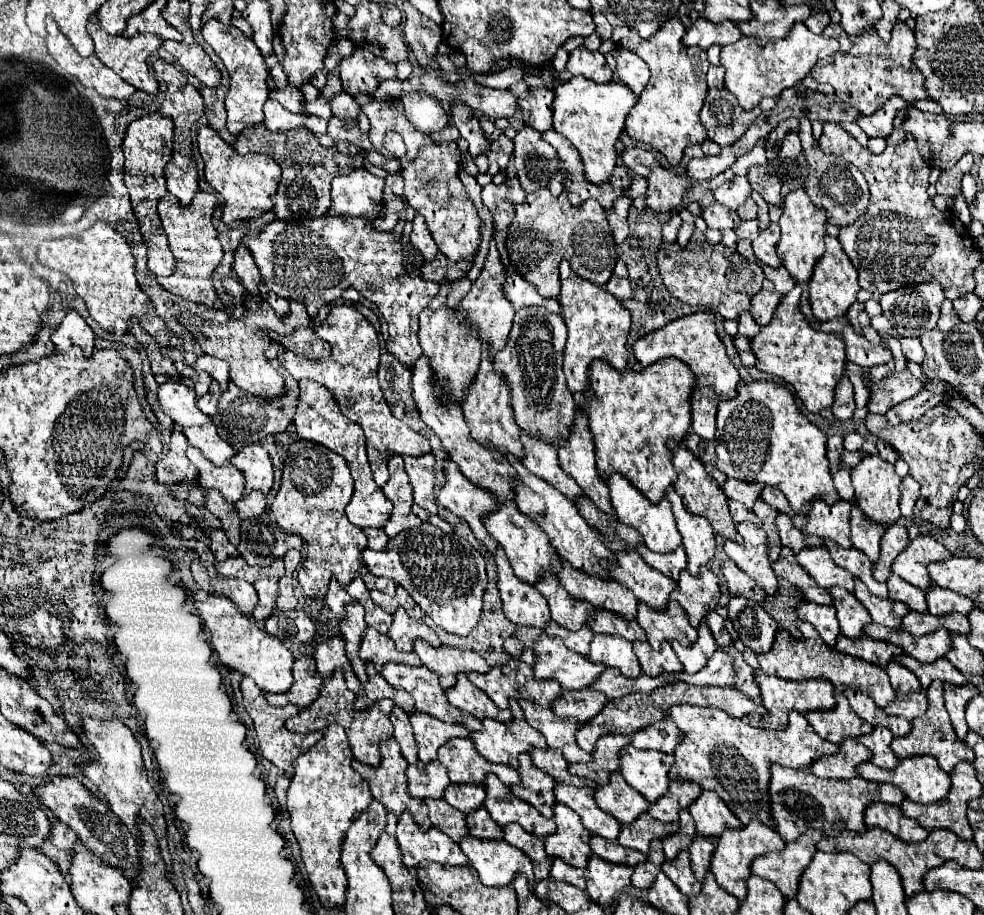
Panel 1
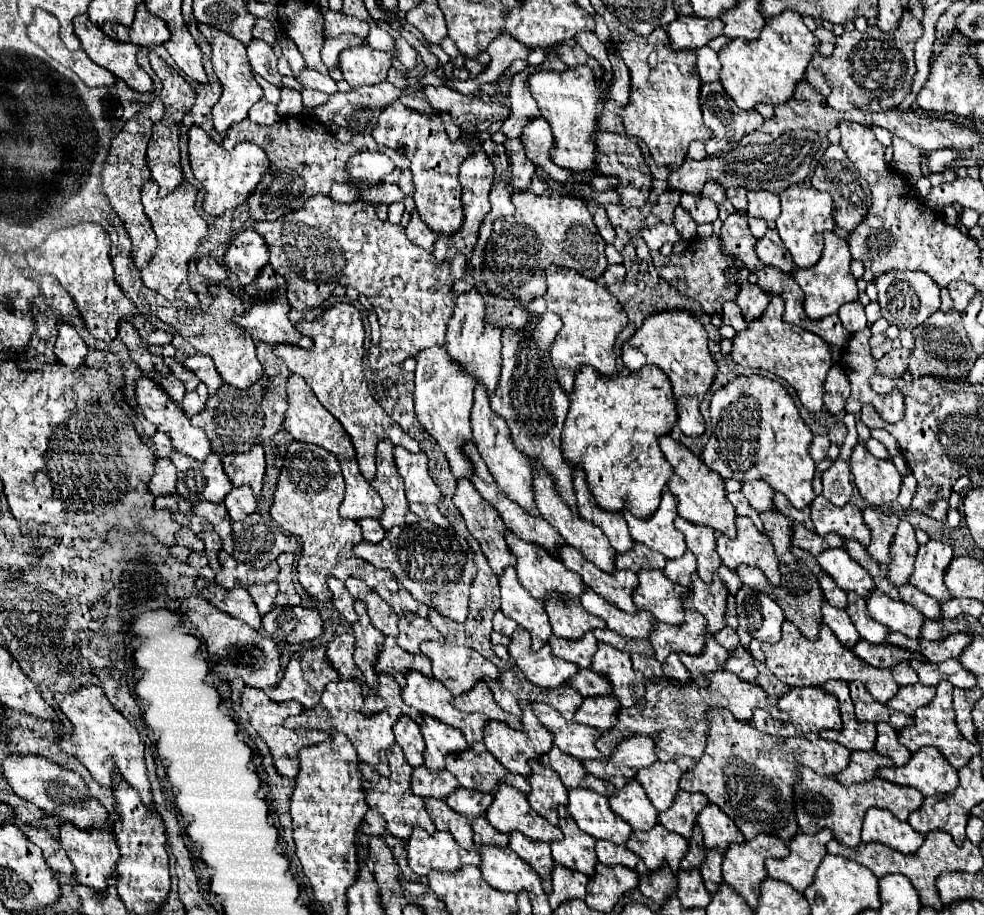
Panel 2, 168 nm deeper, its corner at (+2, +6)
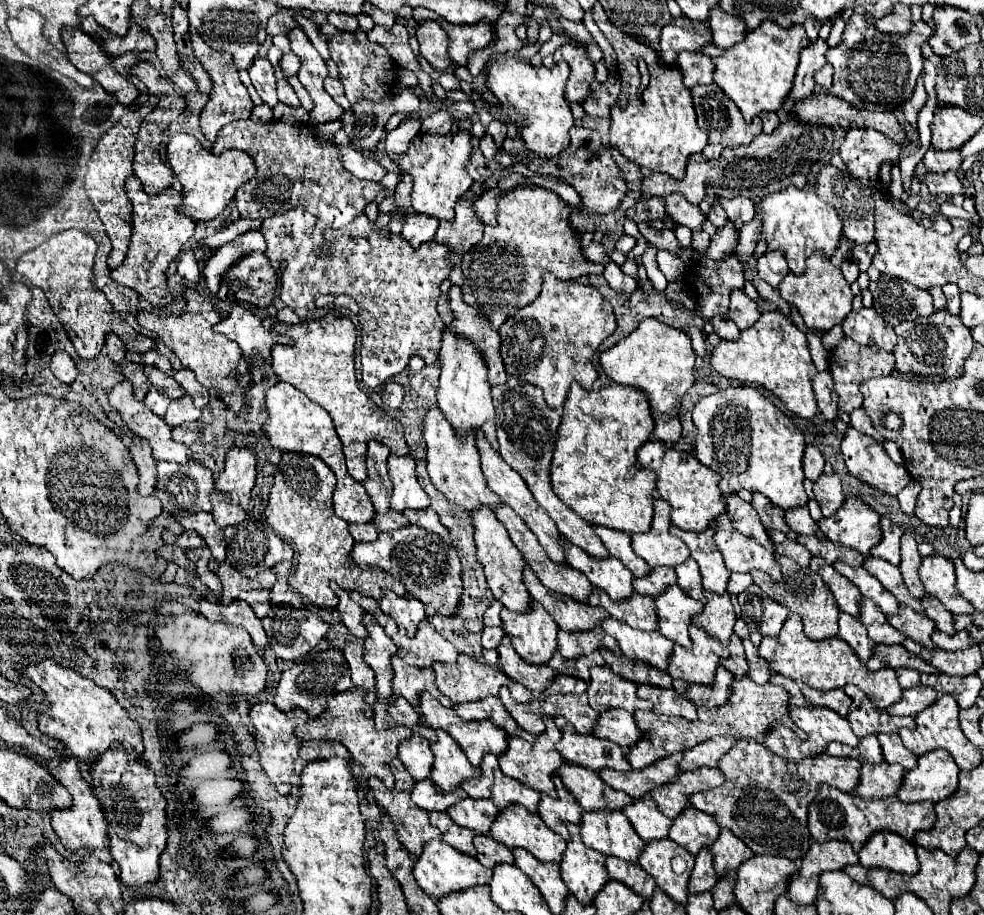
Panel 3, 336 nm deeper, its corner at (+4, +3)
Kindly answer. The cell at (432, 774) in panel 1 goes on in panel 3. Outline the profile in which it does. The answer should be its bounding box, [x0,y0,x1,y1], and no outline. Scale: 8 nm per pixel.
[412,779,468,811]

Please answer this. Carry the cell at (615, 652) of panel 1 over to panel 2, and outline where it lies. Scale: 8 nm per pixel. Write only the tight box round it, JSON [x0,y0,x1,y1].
[592,644,644,708]

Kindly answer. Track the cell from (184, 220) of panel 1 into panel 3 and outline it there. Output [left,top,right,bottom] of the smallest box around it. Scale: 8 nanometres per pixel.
[112,177,196,307]

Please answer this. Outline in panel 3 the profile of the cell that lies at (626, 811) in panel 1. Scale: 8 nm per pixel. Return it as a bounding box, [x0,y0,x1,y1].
[624,793,672,841]

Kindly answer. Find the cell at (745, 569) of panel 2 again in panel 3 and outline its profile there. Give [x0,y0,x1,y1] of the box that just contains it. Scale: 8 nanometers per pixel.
[750,556,838,639]

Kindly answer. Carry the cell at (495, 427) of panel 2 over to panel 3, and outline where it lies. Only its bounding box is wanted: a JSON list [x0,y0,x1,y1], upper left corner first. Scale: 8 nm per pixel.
[476,429,566,563]

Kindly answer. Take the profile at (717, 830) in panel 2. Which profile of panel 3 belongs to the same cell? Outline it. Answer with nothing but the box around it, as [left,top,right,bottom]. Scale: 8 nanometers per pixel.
[710,829,752,875]

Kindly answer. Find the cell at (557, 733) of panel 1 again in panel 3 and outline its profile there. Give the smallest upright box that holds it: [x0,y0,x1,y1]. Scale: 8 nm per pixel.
[554,717,630,771]

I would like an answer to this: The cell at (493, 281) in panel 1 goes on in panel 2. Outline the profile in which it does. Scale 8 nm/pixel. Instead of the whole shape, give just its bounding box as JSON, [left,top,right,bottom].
[444,290,502,396]

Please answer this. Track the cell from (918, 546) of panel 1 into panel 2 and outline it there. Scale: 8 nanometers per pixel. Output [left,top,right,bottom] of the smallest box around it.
[910,540,954,602]

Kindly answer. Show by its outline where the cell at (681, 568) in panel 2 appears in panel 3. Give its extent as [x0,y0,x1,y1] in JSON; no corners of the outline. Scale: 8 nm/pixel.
[676,557,704,603]

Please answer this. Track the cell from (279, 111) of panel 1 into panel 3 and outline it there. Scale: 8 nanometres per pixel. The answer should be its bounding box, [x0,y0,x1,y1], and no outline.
[250,105,274,123]

